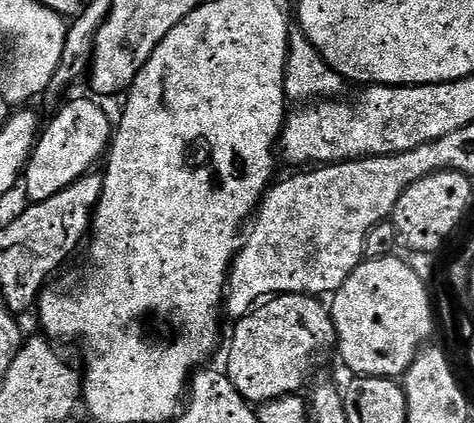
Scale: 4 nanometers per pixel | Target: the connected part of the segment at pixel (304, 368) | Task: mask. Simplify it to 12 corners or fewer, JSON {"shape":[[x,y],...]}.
{"shape":[[277,294],[234,323],[245,401],[299,394],[336,349],[330,309]]}

